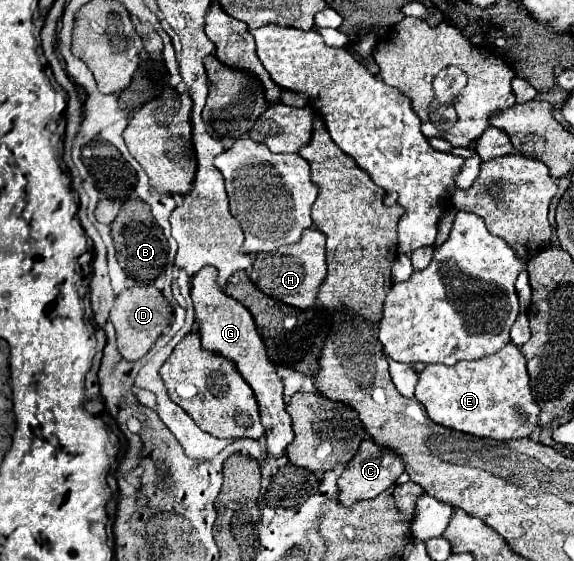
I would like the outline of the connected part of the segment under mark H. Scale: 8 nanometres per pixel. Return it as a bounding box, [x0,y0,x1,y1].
[248,228,326,310]

